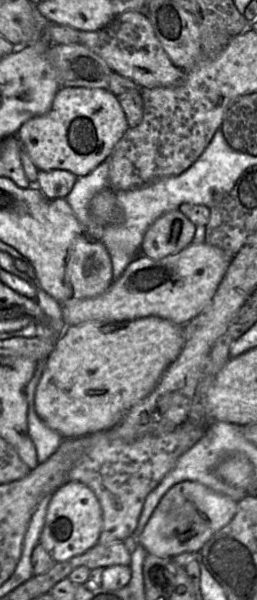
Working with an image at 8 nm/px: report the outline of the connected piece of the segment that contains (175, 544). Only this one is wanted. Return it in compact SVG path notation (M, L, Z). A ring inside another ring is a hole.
M195 481L173 485L160 499L142 533L137 538L148 554L173 558L189 552L196 553L235 516L237 501Z

